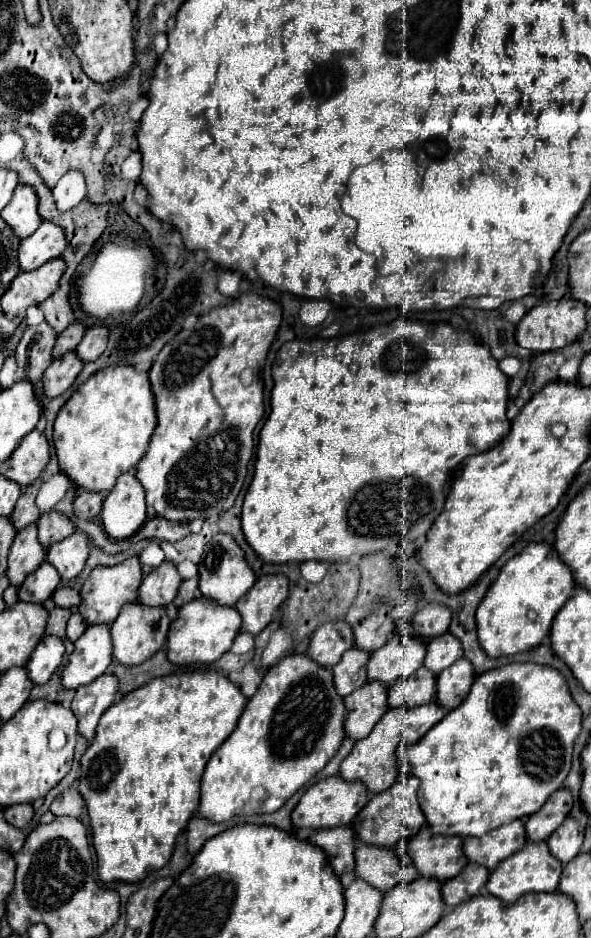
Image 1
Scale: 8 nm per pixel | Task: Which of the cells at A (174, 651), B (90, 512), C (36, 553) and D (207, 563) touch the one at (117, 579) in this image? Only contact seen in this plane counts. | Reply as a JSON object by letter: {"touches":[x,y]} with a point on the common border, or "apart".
{"A":"apart","B":"apart","C":"apart","D":"apart"}

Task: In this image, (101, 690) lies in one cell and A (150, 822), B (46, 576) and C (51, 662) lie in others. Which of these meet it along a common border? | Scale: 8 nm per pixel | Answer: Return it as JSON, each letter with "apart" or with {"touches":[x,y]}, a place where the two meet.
{"A":{"touches":[101,717]},"B":"apart","C":"apart"}

